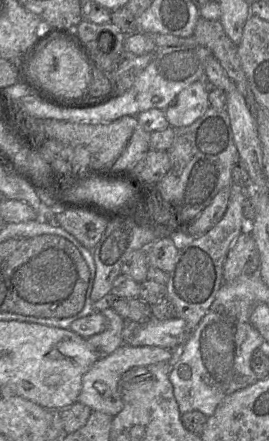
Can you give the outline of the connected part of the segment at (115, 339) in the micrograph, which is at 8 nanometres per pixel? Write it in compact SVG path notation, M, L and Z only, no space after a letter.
M112 307L99 313L106 318L107 328L99 334L86 338L86 342L98 359L102 359L124 344L126 321Z

